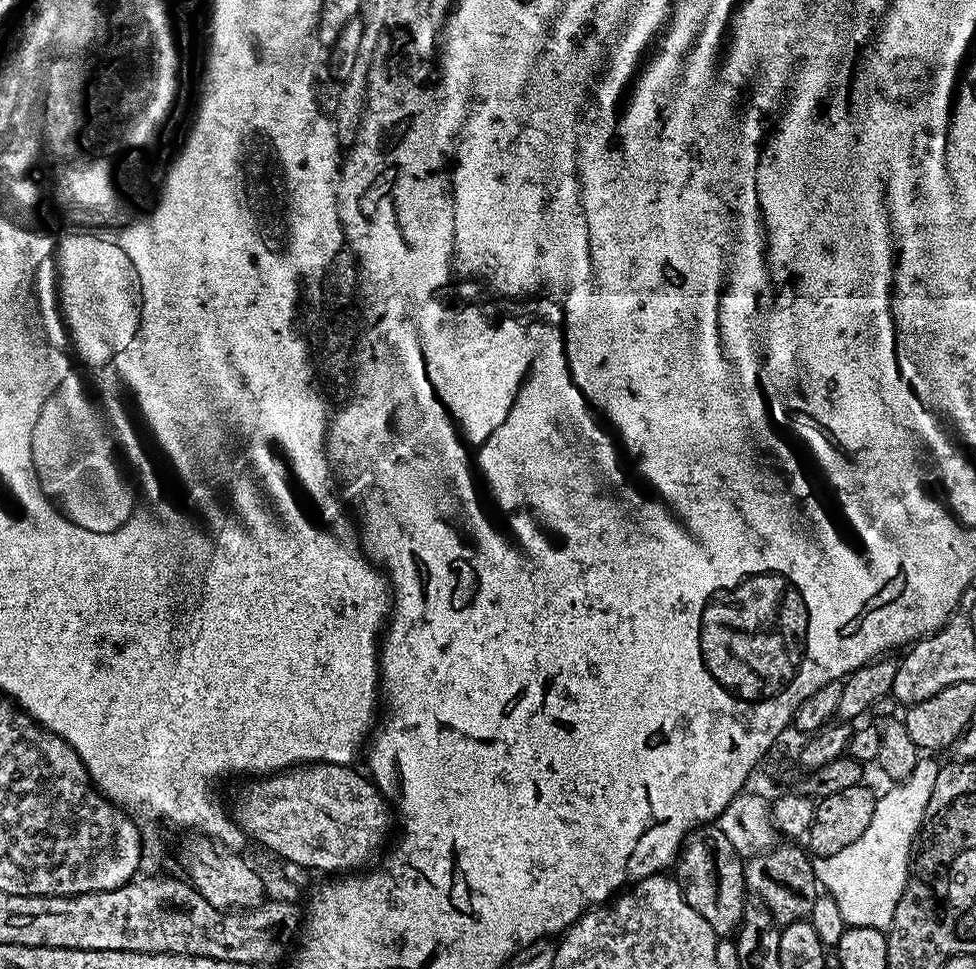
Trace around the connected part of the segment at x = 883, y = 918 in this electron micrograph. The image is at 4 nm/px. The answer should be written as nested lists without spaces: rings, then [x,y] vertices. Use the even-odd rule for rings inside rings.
[[[918,766],[909,774],[907,780],[901,780],[885,796],[881,795],[874,806],[874,814],[862,830],[862,838],[858,842],[850,842],[846,850],[838,850],[833,856],[822,856],[815,861],[814,871],[819,887],[827,895],[833,896],[838,902],[838,910],[842,910],[845,925],[857,928],[870,926],[886,930],[894,918],[894,906],[898,906],[898,898],[908,881],[908,861],[914,847],[914,837],[920,830],[924,820],[924,808],[930,802],[930,794],[934,794],[934,782],[937,769]]]

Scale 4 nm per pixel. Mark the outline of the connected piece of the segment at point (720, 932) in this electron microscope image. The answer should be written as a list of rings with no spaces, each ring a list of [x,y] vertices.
[[[700,825],[685,836],[674,865],[674,879],[687,905],[702,915],[718,938],[735,933],[746,903],[743,859],[733,850],[719,825]]]

